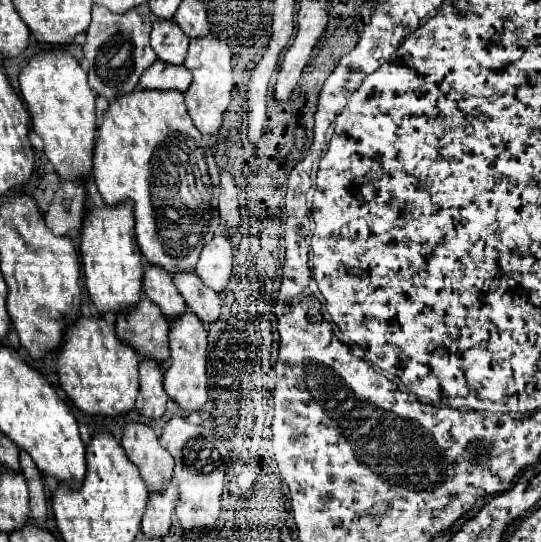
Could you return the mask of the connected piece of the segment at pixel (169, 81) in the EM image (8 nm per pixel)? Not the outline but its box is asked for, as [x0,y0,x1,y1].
[139,60,191,94]

